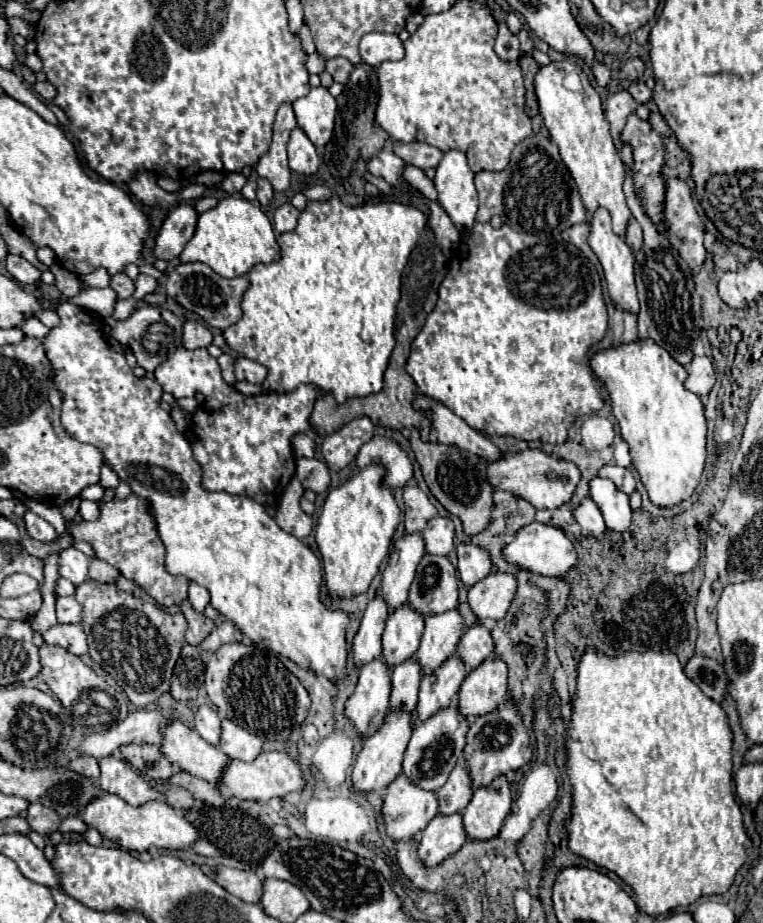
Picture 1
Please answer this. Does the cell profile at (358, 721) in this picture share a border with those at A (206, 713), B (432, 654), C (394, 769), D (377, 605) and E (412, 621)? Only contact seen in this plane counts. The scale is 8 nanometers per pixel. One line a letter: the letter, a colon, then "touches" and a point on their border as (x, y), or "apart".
A: apart
B: apart
C: touches (378, 728)
D: touches (369, 662)
E: touches (385, 664)

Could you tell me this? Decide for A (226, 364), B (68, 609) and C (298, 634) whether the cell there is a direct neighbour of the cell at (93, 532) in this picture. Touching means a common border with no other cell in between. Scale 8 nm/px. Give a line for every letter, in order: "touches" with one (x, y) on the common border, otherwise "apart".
A: apart
B: apart
C: touches (159, 538)

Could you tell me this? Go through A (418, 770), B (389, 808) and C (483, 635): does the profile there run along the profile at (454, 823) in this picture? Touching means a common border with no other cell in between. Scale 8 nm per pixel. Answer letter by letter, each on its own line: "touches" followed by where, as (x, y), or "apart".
A: apart
B: touches (425, 826)
C: apart

